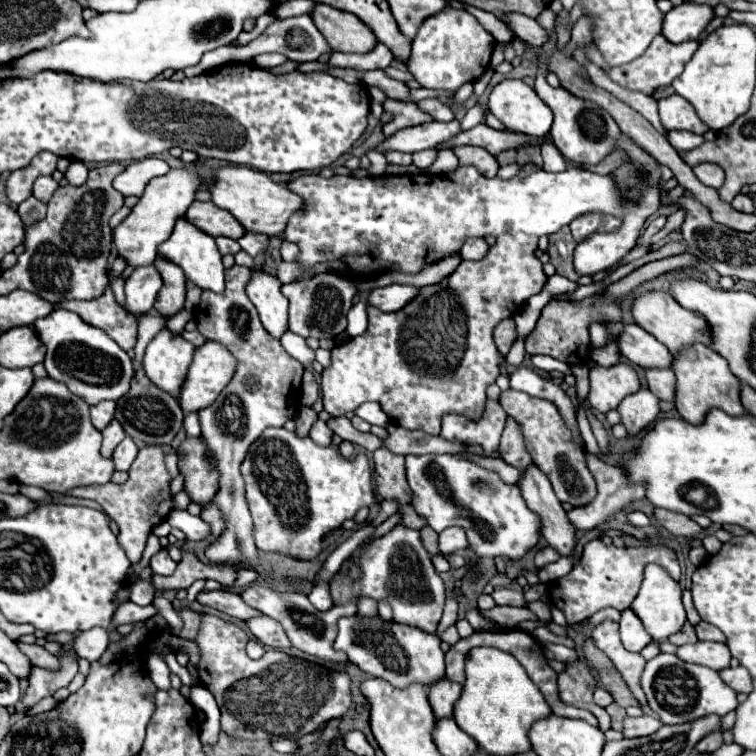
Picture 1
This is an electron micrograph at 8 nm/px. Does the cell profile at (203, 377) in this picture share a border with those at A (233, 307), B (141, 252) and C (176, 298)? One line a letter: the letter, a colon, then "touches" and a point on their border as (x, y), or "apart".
A: touches (231, 377)
B: apart
C: apart

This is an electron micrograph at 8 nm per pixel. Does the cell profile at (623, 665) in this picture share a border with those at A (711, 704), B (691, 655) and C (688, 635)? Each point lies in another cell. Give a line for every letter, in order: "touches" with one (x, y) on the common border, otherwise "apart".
A: touches (641, 685)
B: apart
C: apart

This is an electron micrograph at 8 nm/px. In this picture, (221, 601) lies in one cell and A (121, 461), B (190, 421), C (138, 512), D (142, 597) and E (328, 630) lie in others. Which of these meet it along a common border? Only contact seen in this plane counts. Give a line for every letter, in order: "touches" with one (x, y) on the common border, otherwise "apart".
A: apart
B: apart
C: apart
D: apart
E: touches (248, 604)

